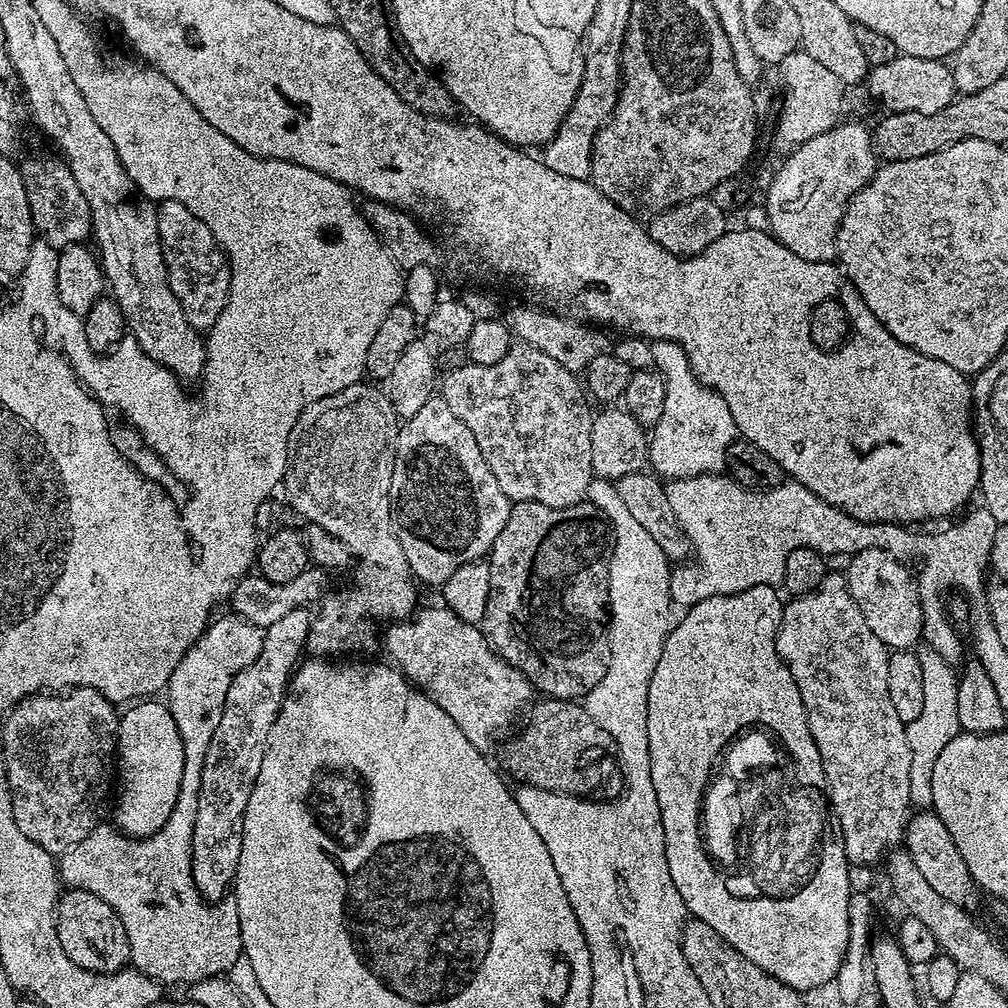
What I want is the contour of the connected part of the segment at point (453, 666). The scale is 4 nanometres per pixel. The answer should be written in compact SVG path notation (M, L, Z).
M421 607L411 619L391 623L384 634L384 648L388 651L387 659L402 673L405 680L419 688L450 718L454 718L454 726L470 738L470 742L478 751L491 753L491 748L499 742L500 736L509 735L508 727L516 720L516 715L529 707L534 696L532 683L514 666L510 666L486 642L483 632L474 624L462 622L449 608Z

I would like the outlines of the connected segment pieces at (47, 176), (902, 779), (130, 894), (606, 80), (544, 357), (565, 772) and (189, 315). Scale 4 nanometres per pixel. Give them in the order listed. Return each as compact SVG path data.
M56 154L28 156L19 161L18 167L26 186L26 198L30 202L32 227L39 239L45 240L54 250L63 250L69 244L84 244L92 236L90 206L63 159Z
M825 571L822 582L815 592L803 592L800 596L791 597L785 603L782 622L776 625L776 649L784 659L784 665L790 670L794 682L798 686L798 694L802 694L802 706L806 706L806 718L810 722L810 734L814 734L814 742L818 742L818 754L822 754L822 770L826 770L827 797L831 805L831 815L836 816L835 827L844 839L844 849L849 865L875 866L883 861L888 853L901 847L904 831L908 825L908 817L914 805L910 798L910 758L912 751L906 742L906 728L902 718L898 718L894 706L890 702L890 690L886 690L888 657L890 650L880 641L878 634L866 626L866 618L862 618L862 610L858 610L858 602L848 589L848 577L843 571Z
M235 614L227 615L221 620L213 619L209 623L204 633L194 642L194 646L186 650L182 662L174 666L174 674L170 674L168 679L166 703L178 726L178 734L182 736L184 769L180 793L174 802L174 810L170 810L170 818L166 818L166 826L159 828L153 836L139 838L125 836L123 832L112 826L109 828L98 826L86 838L82 838L78 846L66 850L58 860L59 879L63 883L65 880L68 888L81 888L98 894L98 898L102 898L102 902L109 904L118 914L118 918L122 918L122 926L130 942L131 967L161 985L191 986L200 980L223 977L231 970L244 950L235 899L204 901L200 897L200 891L194 886L192 877L192 827L202 762L206 758L210 738L214 738L214 730L218 730L218 718L222 718L226 690L230 690L230 682L234 677L246 666L250 666L254 658L258 658L258 650L262 650L264 637L263 628L252 625Z
M596 44L592 52L584 51L584 73L576 97L562 118L558 130L542 148L543 162L550 166L550 170L558 170L558 174L579 180L591 177L594 138L616 105L621 83L620 68L600 68L600 44Z
M516 342L506 354L506 358L502 358L502 362L494 362L494 366L478 366L469 362L466 366L462 366L462 370L443 373L442 395L446 406L450 406L450 410L454 410L455 416L470 429L470 434L474 434L474 442L478 442L478 450L482 450L482 458L486 458L486 466L490 466L490 474L494 474L494 478L498 478L498 486L502 486L502 494L506 494L509 500L542 502L542 506L565 508L579 504L587 497L588 487L594 479L590 462L590 430L592 429L594 408L591 408L593 405L590 403L577 373L566 370L566 366L562 366L562 362L554 362L554 358L550 358L550 354L542 354L542 350L538 350L534 346Z
M551 698L541 701L541 704L533 703L527 709L528 721L524 729L507 741L503 771L520 780L516 782L521 785L538 788L542 792L592 794L588 792L602 787L612 772L614 749L610 734L590 718L583 703Z
M159 201L156 217L158 218L161 246L164 248L164 260L168 266L170 290L174 290L174 298L178 298L178 306L182 306L182 314L186 314L186 322L189 326L201 334L207 333L222 314L230 294L232 269L228 266L227 255L214 238L214 234L210 232L209 226L206 226L206 223L200 221L194 214L190 214L190 210L186 210L186 206L182 206L182 202Z

